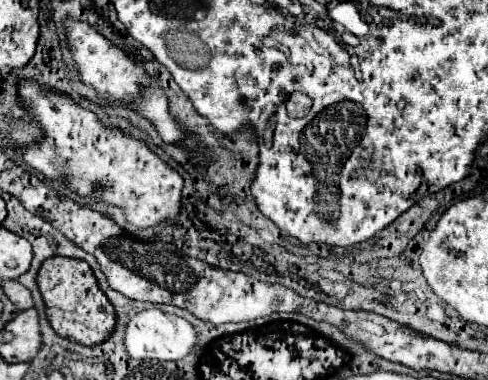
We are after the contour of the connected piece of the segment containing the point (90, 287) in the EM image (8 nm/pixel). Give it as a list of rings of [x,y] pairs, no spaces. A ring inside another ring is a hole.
[[[51,257],[43,261],[39,271],[39,289],[43,293],[43,301],[47,301],[51,327],[61,337],[81,345],[99,345],[115,331],[115,307],[101,291],[91,267],[85,261],[69,257]]]

